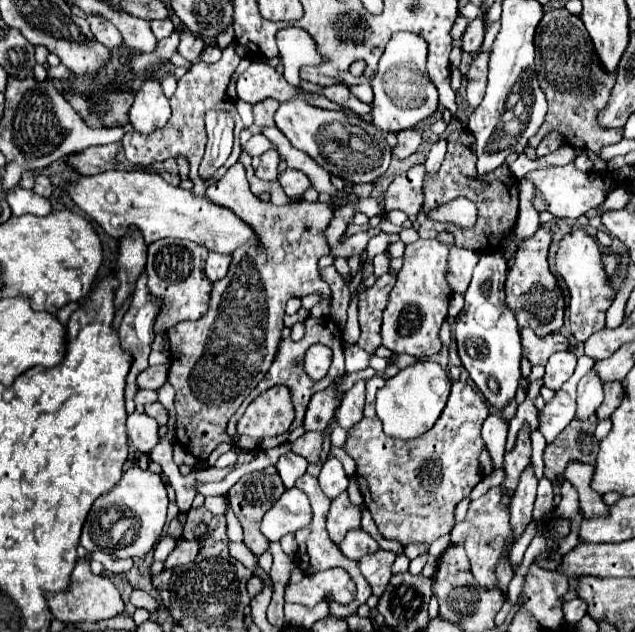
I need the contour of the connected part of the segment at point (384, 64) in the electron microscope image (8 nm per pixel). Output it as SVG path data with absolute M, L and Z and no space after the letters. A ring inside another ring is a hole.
M399 31L392 38L378 62L378 72L372 80L374 86L374 124L384 132L400 132L430 118L438 108L438 90L424 70L427 44L418 35Z

